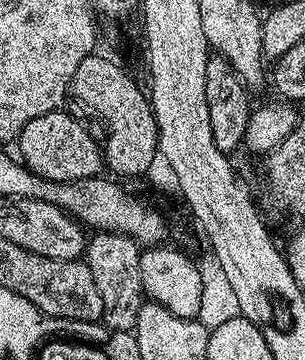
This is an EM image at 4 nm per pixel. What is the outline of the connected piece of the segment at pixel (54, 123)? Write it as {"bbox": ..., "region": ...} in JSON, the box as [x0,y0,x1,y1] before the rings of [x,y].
{"bbox":[17,111,103,181],"region":[[[66,111],[48,112],[27,123],[17,140],[20,160],[33,174],[45,181],[85,181],[103,169],[103,149],[97,141]]]}

